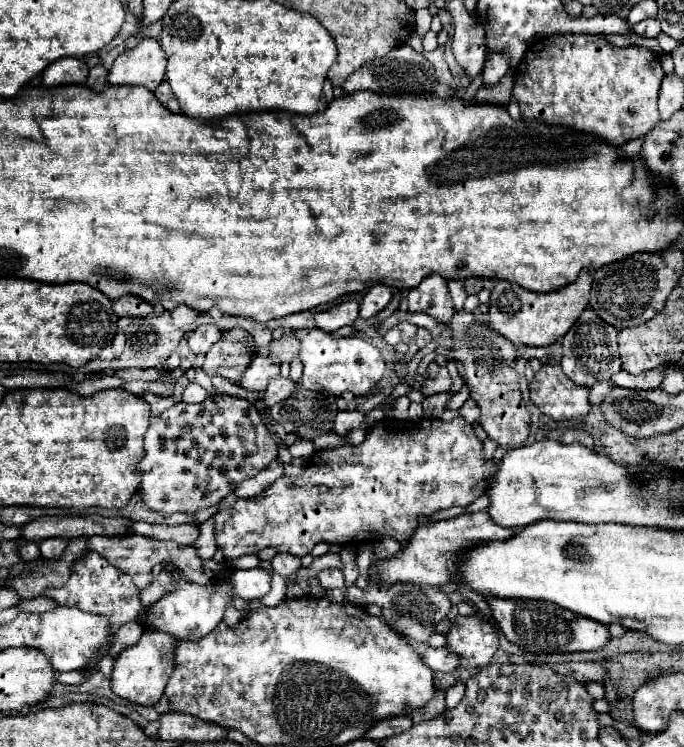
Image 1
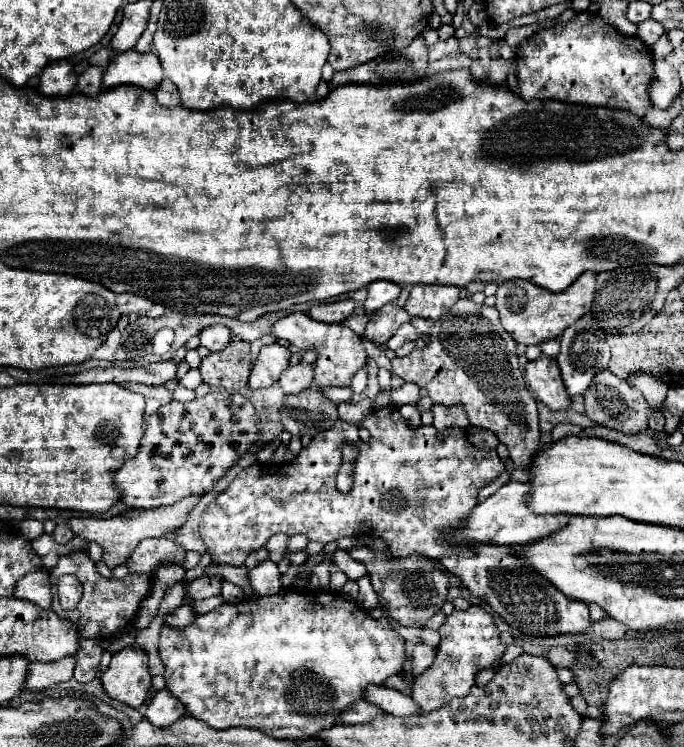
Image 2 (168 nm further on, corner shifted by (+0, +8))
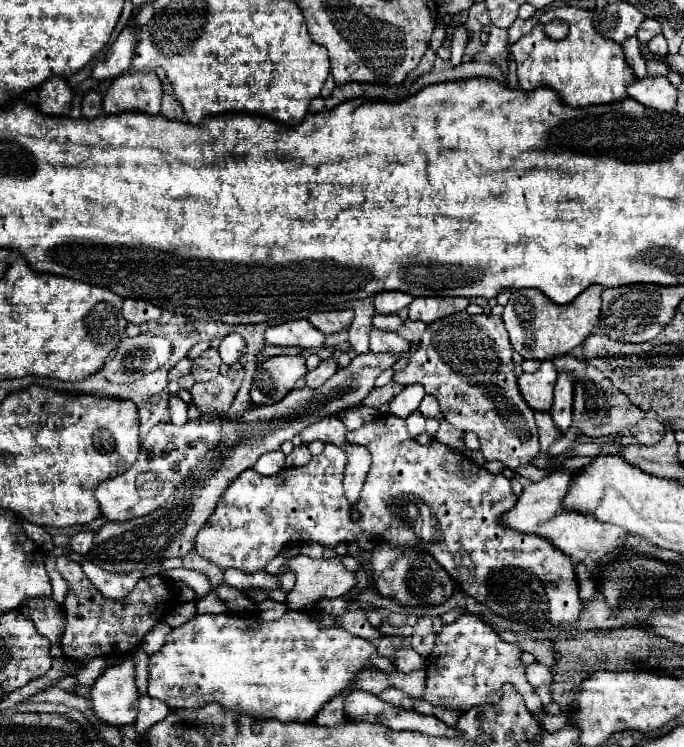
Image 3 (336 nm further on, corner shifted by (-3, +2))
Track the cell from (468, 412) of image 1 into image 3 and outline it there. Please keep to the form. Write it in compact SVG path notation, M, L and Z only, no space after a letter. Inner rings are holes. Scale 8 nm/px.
M444 418L440 420L440 428L436 432L438 442L442 442L446 446L452 446L452 450L456 450L456 452L464 452L464 440L462 438L464 438L462 432L458 432L452 424L446 424Z

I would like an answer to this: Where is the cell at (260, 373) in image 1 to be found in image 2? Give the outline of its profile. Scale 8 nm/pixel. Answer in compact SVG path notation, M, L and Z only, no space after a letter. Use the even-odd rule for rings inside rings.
M269 344L269 346L263 346L253 368L251 368L251 374L249 374L249 386L251 388L269 388L273 386L281 372L289 366L289 358L291 358L291 352L289 348L281 346L281 344Z

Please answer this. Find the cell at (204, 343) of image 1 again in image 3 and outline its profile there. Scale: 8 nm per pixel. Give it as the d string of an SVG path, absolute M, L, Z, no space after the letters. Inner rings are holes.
M228 334L222 338L220 346L218 346L218 352L220 352L220 358L224 364L234 364L236 360L240 360L240 354L242 354L242 348L244 348L244 338L238 336L238 334Z

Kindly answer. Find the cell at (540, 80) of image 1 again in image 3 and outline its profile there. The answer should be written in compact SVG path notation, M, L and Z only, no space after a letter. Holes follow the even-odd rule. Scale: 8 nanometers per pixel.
M566 6L548 10L532 28L532 32L510 46L510 52L518 66L518 82L522 90L532 92L540 86L552 88L568 106L592 106L624 100L628 98L626 88L636 80L632 68L626 62L622 44L618 46L618 42L606 40L600 32L596 32L594 14L582 8ZM554 20L568 24L570 32L564 40L552 40L546 36L544 26Z

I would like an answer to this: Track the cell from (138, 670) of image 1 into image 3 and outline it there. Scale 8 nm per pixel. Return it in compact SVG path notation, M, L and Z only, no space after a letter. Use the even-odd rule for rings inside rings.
M128 656L120 664L106 668L92 686L90 700L102 722L114 726L134 724L140 696L134 672L134 660Z

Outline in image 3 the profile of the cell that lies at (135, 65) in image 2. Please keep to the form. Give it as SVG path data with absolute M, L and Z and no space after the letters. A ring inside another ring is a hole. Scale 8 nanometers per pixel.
M124 72L118 80L112 80L104 94L104 112L116 114L126 110L138 110L148 114L160 112L162 82L156 72Z

